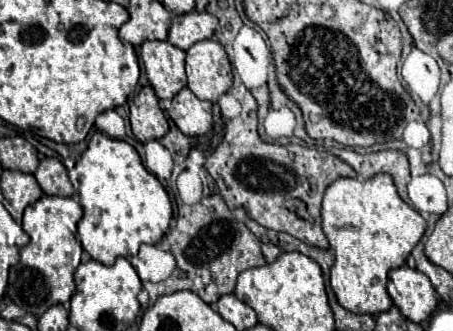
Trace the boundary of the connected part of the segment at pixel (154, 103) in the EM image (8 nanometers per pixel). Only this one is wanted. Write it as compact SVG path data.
M149 85L135 95L129 121L133 135L143 143L151 139L161 139L169 131L169 123L159 107L159 99Z

